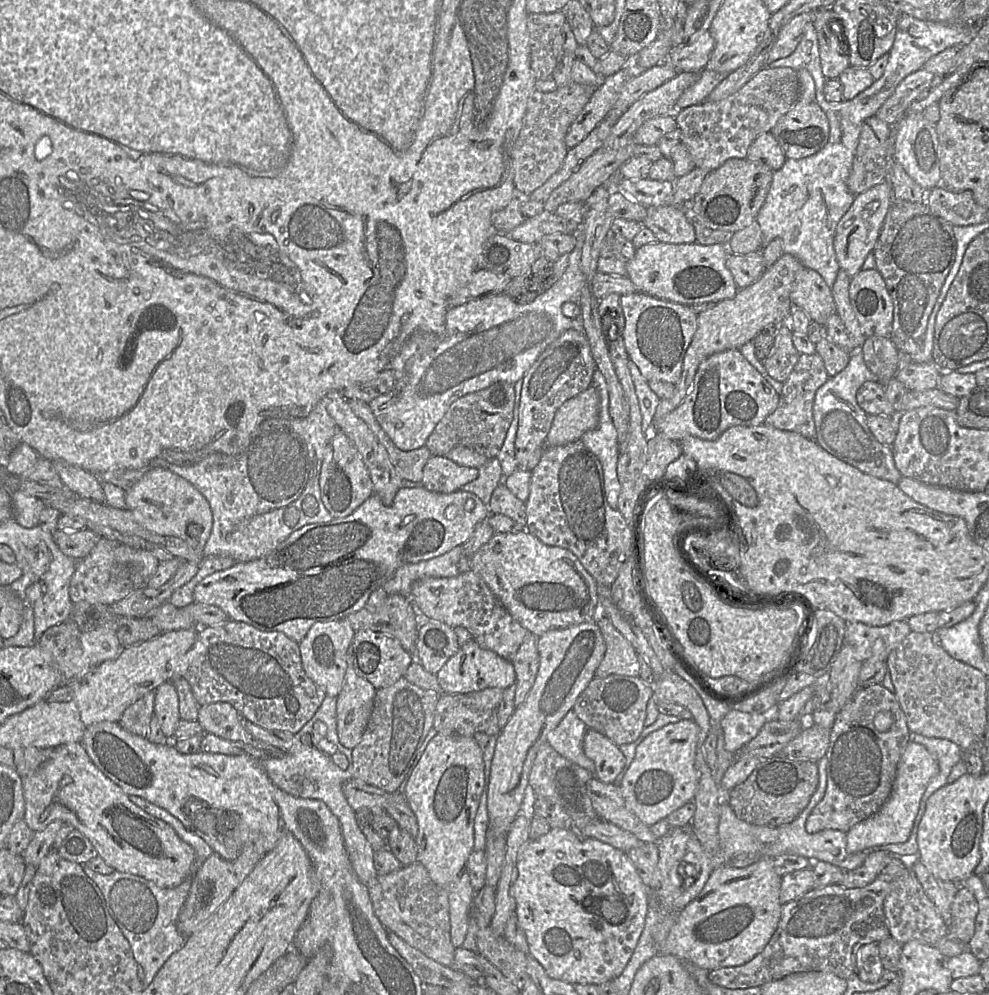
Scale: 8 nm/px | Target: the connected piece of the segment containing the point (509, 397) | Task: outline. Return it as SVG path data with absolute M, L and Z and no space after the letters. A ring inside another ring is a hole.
M496 382L455 401L427 438L431 456L446 456L458 446L470 448L489 459L499 453L512 423L516 406L515 384Z

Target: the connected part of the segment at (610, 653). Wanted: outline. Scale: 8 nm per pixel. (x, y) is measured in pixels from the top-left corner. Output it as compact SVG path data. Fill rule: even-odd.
M598 614L596 623L604 638L606 651L595 671L595 678L610 675L639 677L640 662L631 643L615 628L606 615Z

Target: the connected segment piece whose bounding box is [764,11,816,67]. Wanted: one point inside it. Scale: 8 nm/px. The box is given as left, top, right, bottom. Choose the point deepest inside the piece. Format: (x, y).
(789, 36)

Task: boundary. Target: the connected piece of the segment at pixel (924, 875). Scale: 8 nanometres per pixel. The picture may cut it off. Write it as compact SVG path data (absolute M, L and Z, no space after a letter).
M919 860L913 865L913 872L926 896L933 902L948 928L950 906L960 884L935 877Z

